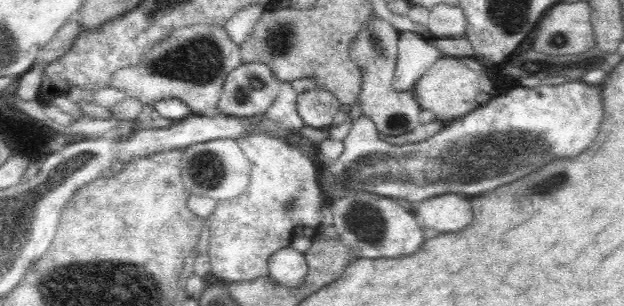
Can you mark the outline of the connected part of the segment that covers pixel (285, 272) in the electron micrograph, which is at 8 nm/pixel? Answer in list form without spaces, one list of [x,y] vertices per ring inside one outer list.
[[[286,246],[271,253],[267,261],[271,279],[290,288],[304,285],[308,275],[308,263],[302,252]]]

